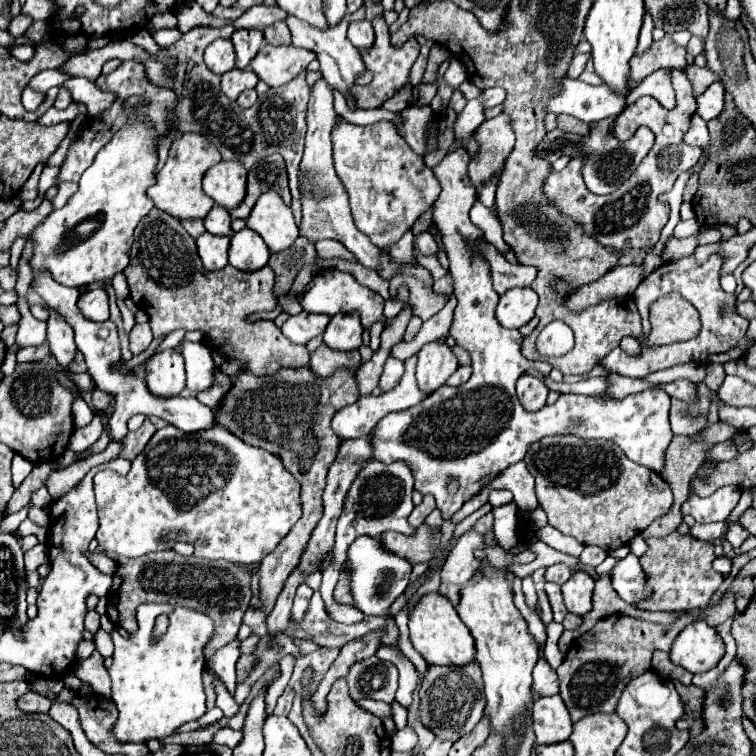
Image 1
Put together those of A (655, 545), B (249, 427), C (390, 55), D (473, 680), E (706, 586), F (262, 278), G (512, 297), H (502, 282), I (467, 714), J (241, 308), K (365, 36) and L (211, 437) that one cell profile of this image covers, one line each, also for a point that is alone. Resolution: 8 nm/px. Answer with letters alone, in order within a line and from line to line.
A E
B
C
D I
F J
G
H
K
L

